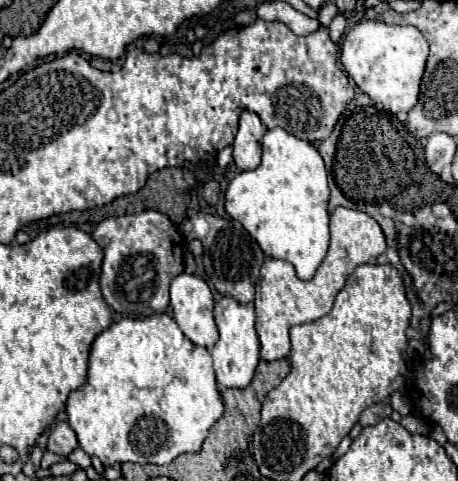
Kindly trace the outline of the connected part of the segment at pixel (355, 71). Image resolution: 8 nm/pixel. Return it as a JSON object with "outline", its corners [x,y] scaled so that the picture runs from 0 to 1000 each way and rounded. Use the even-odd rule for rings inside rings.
{"outline":[[[823,42],[779,46],[749,79],[745,133],[758,158],[845,233],[893,233],[910,216],[932,129],[932,83],[906,54],[854,54]]]}

